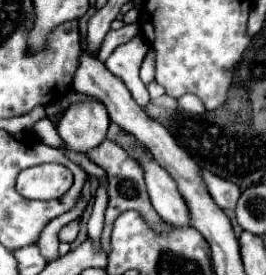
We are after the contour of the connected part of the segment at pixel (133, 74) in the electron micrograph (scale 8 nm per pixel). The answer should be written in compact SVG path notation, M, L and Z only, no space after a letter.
M138 35L126 44L119 46L105 62L107 70L123 80L123 84L129 88L133 100L141 108L145 108L151 102L147 86L139 78L139 68L141 68L143 58L149 49L149 42L143 35Z

